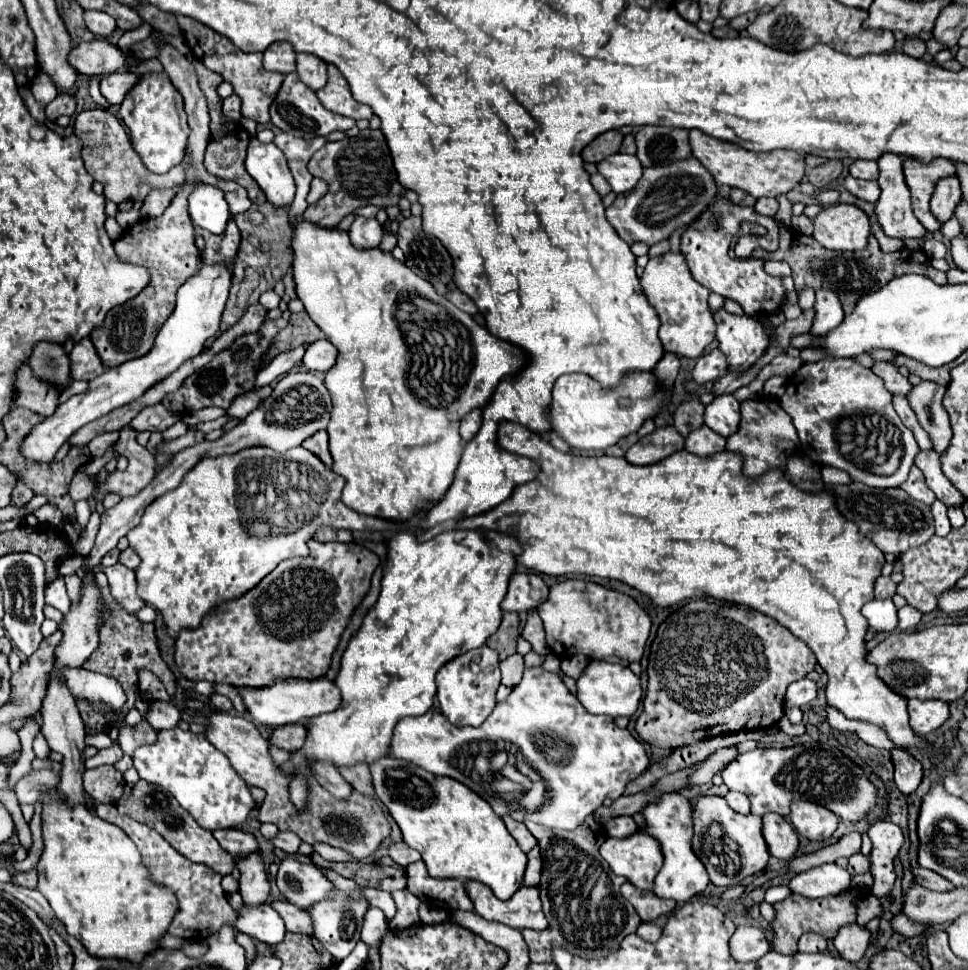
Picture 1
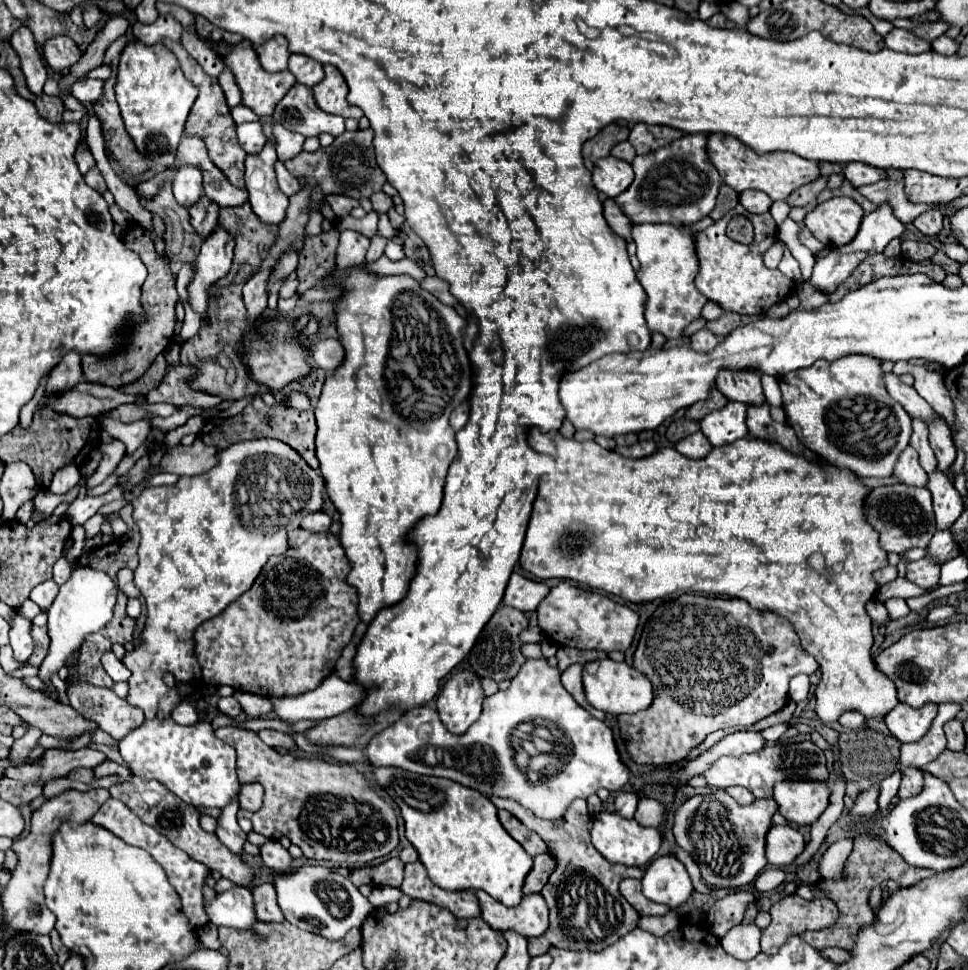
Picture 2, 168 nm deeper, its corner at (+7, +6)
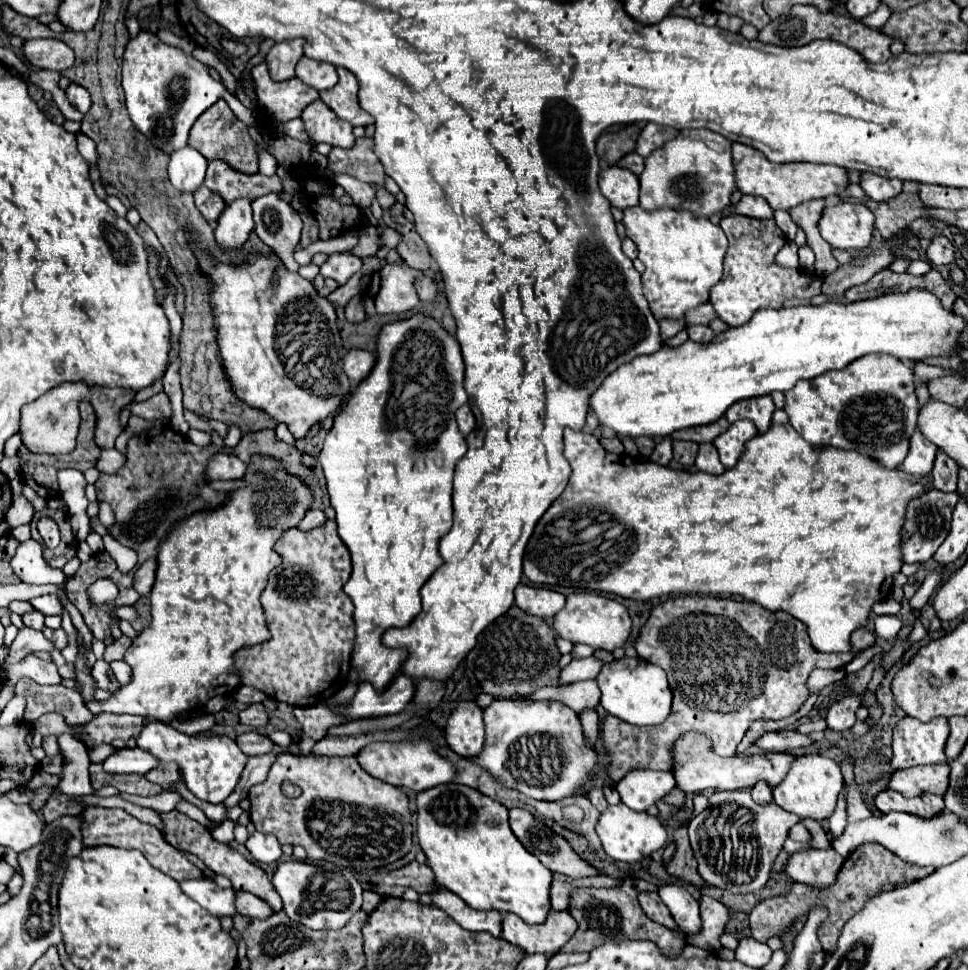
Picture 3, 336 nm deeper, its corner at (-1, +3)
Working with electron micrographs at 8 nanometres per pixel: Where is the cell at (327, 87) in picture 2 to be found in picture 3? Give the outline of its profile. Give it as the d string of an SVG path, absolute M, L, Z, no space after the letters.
M337 68L337 72L339 72L339 82L331 90L323 90L321 100L339 118L351 122L353 126L369 126L369 124L373 124L373 116L367 114L365 110L361 110L361 106L359 106L357 78L345 68Z

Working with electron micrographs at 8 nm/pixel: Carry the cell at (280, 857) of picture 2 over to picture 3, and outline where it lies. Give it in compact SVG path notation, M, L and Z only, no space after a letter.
M253 832L247 842L245 842L247 850L251 852L255 862L263 862L263 864L271 864L277 862L281 858L281 844L275 840L275 836L271 834L263 834L263 832Z

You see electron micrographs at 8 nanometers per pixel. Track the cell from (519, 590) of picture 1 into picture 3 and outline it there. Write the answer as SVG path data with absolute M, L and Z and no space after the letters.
M519 584L515 588L515 606L539 618L553 618L565 604L565 596L547 588L533 588Z

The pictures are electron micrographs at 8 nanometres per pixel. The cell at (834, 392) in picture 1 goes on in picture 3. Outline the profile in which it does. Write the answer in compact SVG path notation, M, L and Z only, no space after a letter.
M863 356L851 362L847 368L841 368L839 372L825 372L815 380L801 380L791 392L785 394L785 398L785 412L789 416L789 424L813 446L857 450L879 460L889 470L897 468L909 452L909 438L913 436L917 426L915 416L919 414L919 404L915 396L913 368L901 360L895 360L895 356Z

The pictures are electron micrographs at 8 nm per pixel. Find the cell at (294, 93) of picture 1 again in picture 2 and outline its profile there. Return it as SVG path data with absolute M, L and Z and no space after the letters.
M295 83L279 101L279 105L275 105L271 119L273 123L285 125L285 129L297 131L305 137L321 133L331 133L337 137L345 131L345 119L321 111L313 99L311 87L301 83Z

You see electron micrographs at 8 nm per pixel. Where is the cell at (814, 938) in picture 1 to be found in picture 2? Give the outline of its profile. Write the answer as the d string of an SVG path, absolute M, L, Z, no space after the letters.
M859 837L859 839L855 839L855 847L847 859L845 877L841 881L821 879L821 885L829 891L829 899L831 901L843 901L843 905L837 903L837 907L839 907L837 925L833 925L829 929L821 929L821 931L805 931L800 934L801 939L809 945L813 945L815 949L825 949L825 947L849 949L855 943L855 937L859 935L859 931L865 929L867 925L871 925L875 919L875 913L871 913L867 899L869 899L871 889L875 885L879 885L879 881L893 879L903 887L911 887L911 885L915 885L923 879L929 879L933 875L935 875L935 871L931 871L931 869L919 869L919 867L907 865L907 861L903 861L903 857L899 857L899 853L895 853L889 845L867 839L867 837Z

